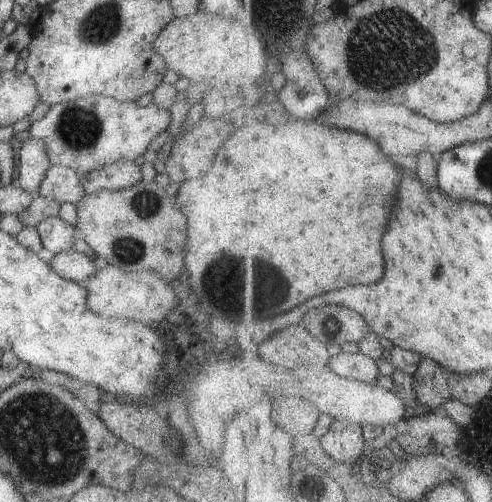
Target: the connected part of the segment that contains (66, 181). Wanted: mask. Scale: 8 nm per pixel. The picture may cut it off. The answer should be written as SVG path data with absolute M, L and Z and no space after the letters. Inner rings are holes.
M51 165L45 178L41 180L41 186L37 190L39 196L55 200L57 204L63 204L63 202L71 202L76 204L83 196L85 196L85 190L79 182L80 173L70 168L65 168L61 165Z

